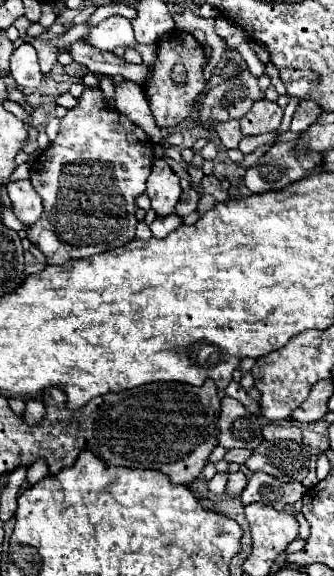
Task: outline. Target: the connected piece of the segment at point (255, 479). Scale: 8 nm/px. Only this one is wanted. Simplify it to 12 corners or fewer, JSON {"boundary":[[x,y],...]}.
{"boundary":[[255,472],[241,502],[283,510],[305,494],[305,486],[283,484]]}

